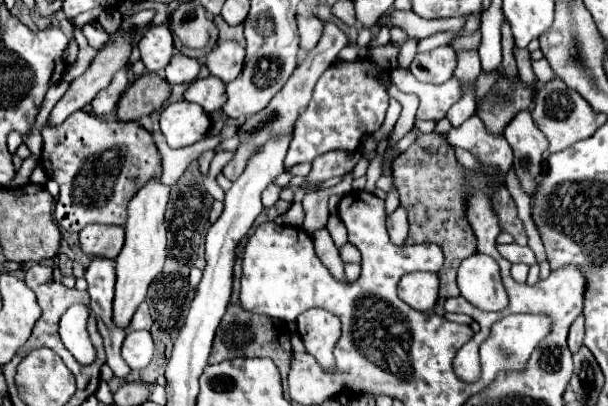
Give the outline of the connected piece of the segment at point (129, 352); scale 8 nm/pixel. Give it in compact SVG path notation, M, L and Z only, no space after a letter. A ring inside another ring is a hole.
M128 331L122 345L122 359L130 369L144 369L152 359L152 337L148 331Z

